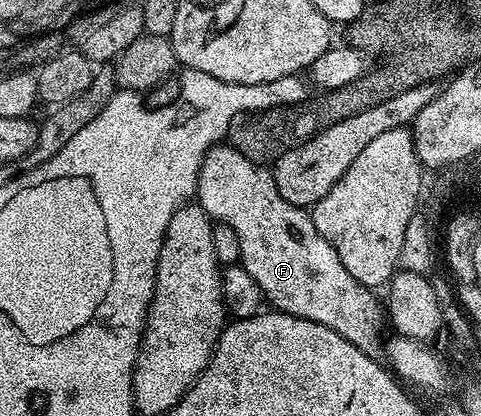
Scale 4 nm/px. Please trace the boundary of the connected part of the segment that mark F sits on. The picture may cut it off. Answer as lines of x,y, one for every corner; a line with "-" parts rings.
220,142
207,153
203,160
203,166
199,171
199,190
197,193
197,203
211,215
212,221
228,224
233,226
233,231
237,233
237,238
241,238
241,254
239,255
239,264
243,266
245,271
252,275
253,280
262,292
262,299
270,305
272,309
284,312
290,316
300,316
306,320
317,322
321,326
329,326
329,330
333,330
337,334
341,334
341,338
345,338
349,342
353,342
353,346
357,346
363,352
370,353
371,347
379,340
379,327
385,324
385,308
372,289
367,288
363,284
359,284
353,274
349,274
349,270
345,270
345,266
341,266
341,258
337,258
337,250
333,250
333,246
329,246
329,242
325,242
325,238
321,238
321,234
317,230
315,223
311,221
311,213
308,209
298,208
289,202
285,202
285,198
281,198
281,194
277,190
277,182
270,167
254,164
249,158
245,158
245,154
241,154
236,148
228,146
226,143

